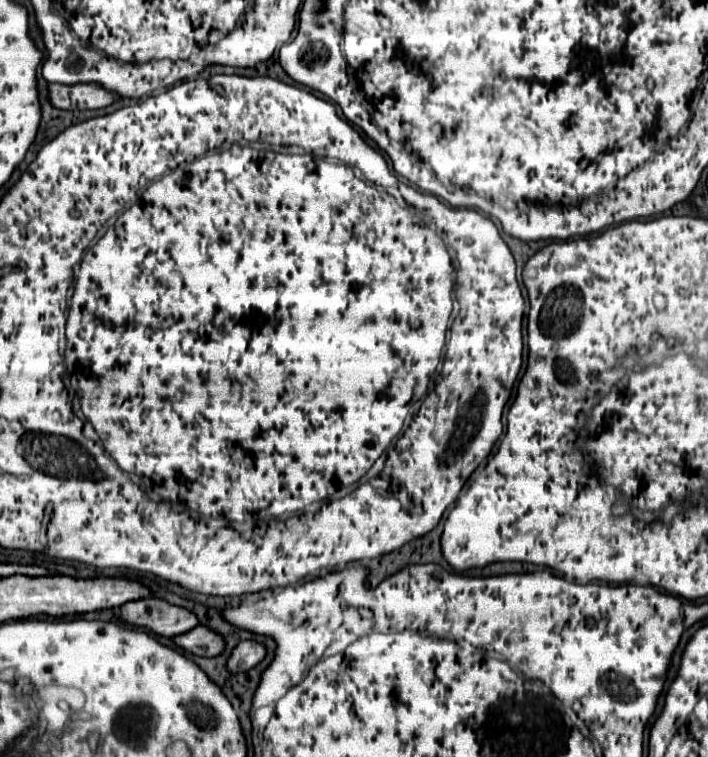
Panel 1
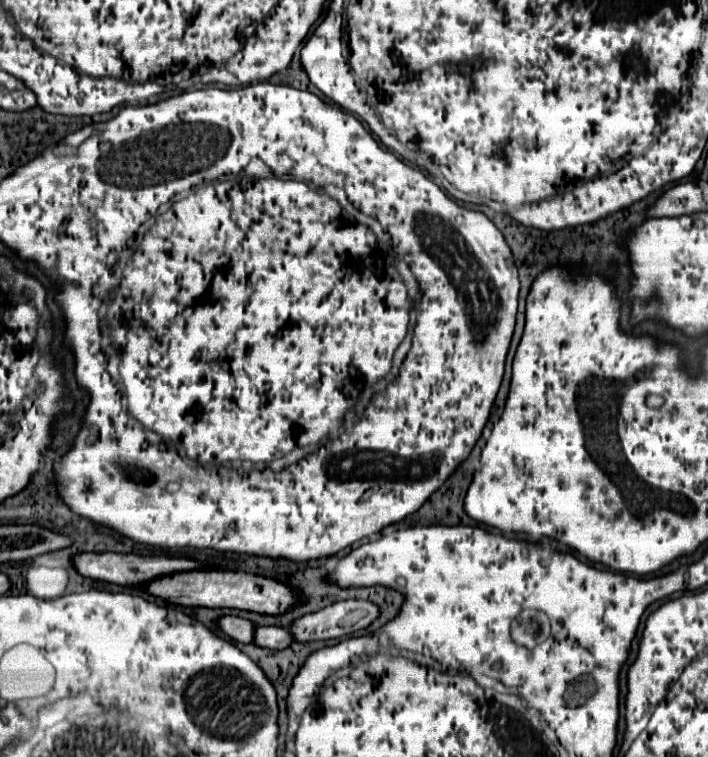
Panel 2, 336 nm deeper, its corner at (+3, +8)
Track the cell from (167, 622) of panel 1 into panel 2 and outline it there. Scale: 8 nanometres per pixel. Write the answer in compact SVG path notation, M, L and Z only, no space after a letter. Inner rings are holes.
M224 616L220 620L220 628L236 642L242 642L242 644L252 644L254 642L254 632L256 632L256 626L246 620L246 618L240 618L240 616Z

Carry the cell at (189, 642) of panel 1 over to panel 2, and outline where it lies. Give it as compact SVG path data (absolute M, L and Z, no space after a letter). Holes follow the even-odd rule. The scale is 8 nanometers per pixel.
M268 626L268 628L258 628L256 630L256 642L262 648L270 648L270 650L284 650L292 644L292 634L286 628L280 626Z

